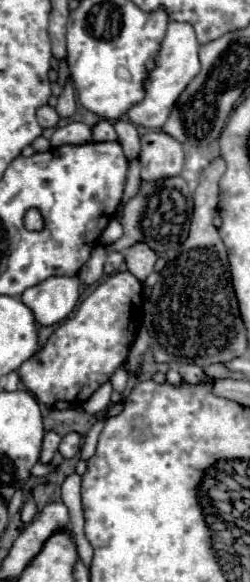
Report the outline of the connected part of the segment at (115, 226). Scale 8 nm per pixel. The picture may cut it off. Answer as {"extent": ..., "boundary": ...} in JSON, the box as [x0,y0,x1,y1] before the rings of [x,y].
{"extent":[101,220,123,244],"boundary":[[[111,220],[109,224],[107,224],[107,228],[105,228],[105,232],[101,234],[101,244],[109,244],[109,242],[115,242],[119,236],[123,234],[123,226],[119,224],[119,220]]]}

